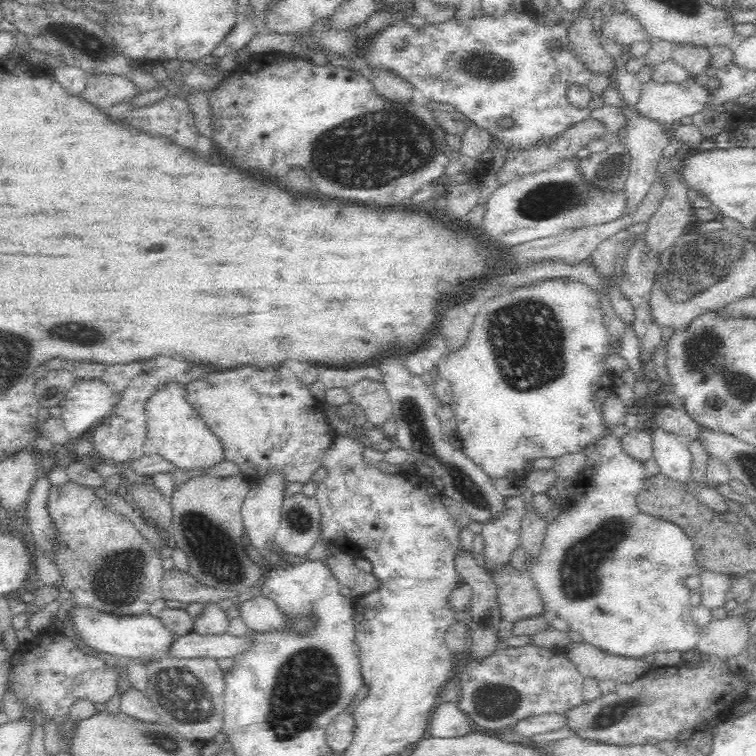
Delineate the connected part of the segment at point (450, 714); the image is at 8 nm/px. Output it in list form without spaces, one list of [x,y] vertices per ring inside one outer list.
[[[442,702],[431,715],[429,736],[454,738],[472,732],[472,719],[460,707],[459,702]]]

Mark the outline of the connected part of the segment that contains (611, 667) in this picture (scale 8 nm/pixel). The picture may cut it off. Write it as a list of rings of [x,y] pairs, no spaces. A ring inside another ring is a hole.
[[[569,643],[565,646],[567,654],[583,676],[598,676],[601,682],[612,679],[617,684],[633,682],[656,666],[655,662],[640,657],[627,658],[605,652],[587,643]]]

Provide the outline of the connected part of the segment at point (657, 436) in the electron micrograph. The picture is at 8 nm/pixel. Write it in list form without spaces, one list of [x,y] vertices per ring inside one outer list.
[[[662,427],[652,433],[653,457],[660,465],[660,473],[683,483],[689,481],[693,460],[687,442]]]

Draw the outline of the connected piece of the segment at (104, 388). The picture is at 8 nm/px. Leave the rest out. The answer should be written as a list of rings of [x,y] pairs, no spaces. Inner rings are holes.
[[[79,379],[75,385],[65,394],[60,403],[62,409],[61,419],[63,426],[72,439],[79,439],[84,432],[92,430],[98,423],[103,422],[110,415],[115,404],[112,399],[113,392],[110,387],[102,382],[102,379]]]

